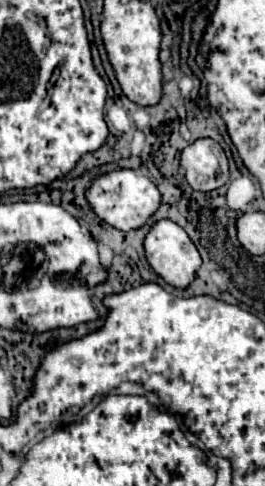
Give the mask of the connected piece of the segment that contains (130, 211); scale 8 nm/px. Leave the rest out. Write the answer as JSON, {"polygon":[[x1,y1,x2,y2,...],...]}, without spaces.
{"polygon":[[122,168,110,172,106,176,96,178,94,184,90,186,90,190,86,192,86,198,88,198,90,206,92,206,92,210,104,222,108,222,108,224,112,224,112,226,116,226,118,230,124,230,124,232,142,228,146,224,146,220,162,204,162,194,160,194,158,186,150,178,146,178,146,176,142,176,142,174,134,172,134,170,122,170]]}

